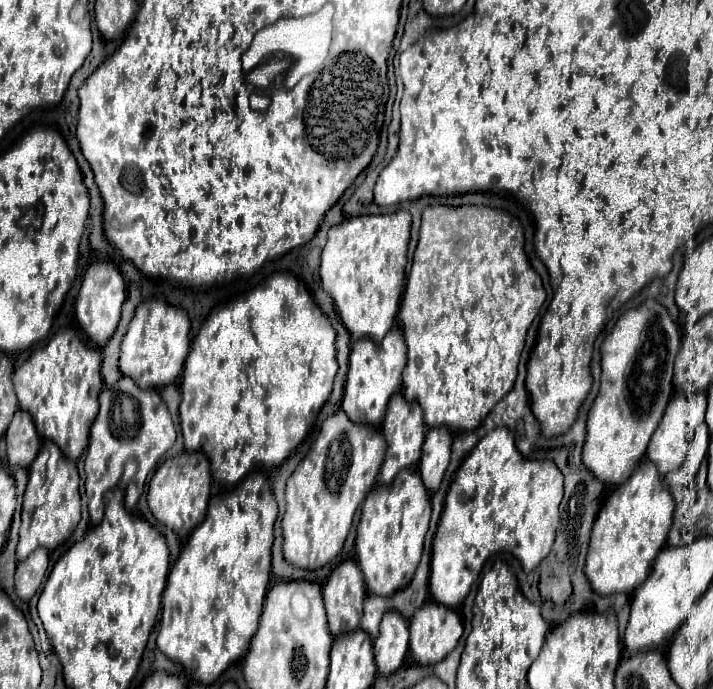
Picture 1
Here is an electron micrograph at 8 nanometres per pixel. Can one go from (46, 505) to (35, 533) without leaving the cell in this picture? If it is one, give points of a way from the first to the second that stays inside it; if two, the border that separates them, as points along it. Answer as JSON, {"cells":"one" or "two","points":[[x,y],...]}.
{"cells":"one","points":[[49,524]]}

